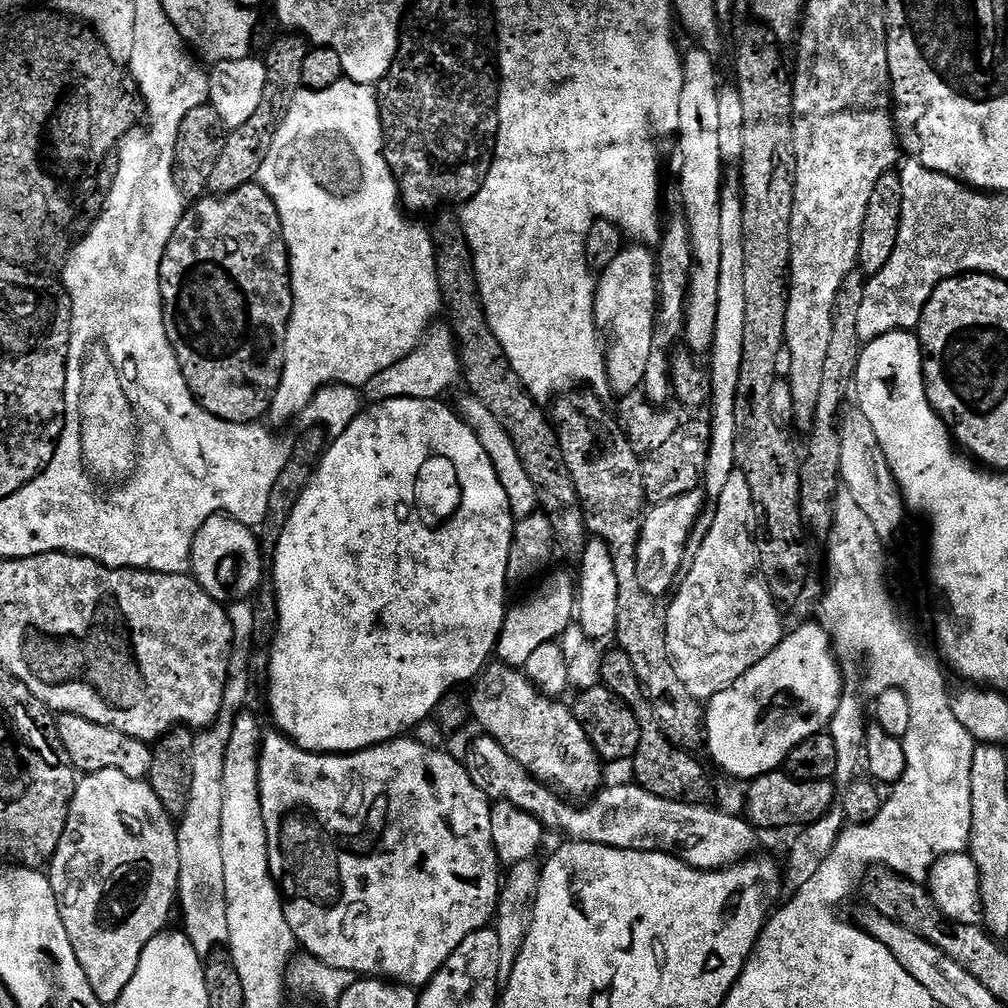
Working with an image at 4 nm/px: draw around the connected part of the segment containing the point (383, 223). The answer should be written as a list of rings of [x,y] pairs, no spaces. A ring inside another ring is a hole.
[[[341,78],[338,82],[334,82],[332,88],[326,90],[301,91],[298,96],[298,108],[299,104],[300,120],[285,118],[278,126],[278,130],[270,142],[266,162],[262,162],[262,170],[258,177],[258,182],[266,190],[266,194],[270,194],[270,198],[280,215],[282,230],[288,247],[288,265],[292,271],[292,317],[288,323],[288,333],[286,334],[284,369],[282,370],[280,385],[272,399],[270,420],[276,424],[284,424],[287,420],[294,419],[299,412],[305,411],[304,420],[306,423],[321,424],[322,427],[329,428],[332,434],[339,434],[346,431],[350,422],[354,422],[354,418],[358,418],[362,411],[359,394],[344,384],[368,384],[364,388],[364,396],[368,402],[397,400],[398,398],[440,400],[443,397],[443,392],[455,380],[461,379],[462,365],[458,345],[451,327],[444,326],[444,328],[434,329],[425,338],[424,344],[420,344],[420,339],[427,334],[432,319],[439,312],[441,315],[442,312],[440,283],[436,273],[436,252],[432,248],[431,231],[427,227],[423,228],[422,225],[415,224],[412,220],[407,220],[407,218],[412,218],[406,215],[405,209],[402,207],[400,188],[397,186],[394,174],[384,157],[384,123],[380,117],[380,97],[377,89],[371,84],[359,84],[353,80]]]

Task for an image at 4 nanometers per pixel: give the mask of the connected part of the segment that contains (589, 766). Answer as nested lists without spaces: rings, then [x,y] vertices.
[[[499,662],[489,663],[484,671],[476,677],[471,688],[471,719],[487,735],[495,738],[502,746],[502,750],[506,750],[506,754],[510,754],[510,758],[514,758],[514,762],[518,762],[518,766],[525,768],[535,780],[540,781],[541,784],[547,784],[549,788],[568,798],[584,795],[587,797],[589,794],[600,791],[605,783],[605,765],[594,750],[586,730],[582,730],[578,718],[572,713],[571,707],[567,703],[565,705],[560,704],[564,702],[545,696],[521,669],[512,668],[509,664]]]

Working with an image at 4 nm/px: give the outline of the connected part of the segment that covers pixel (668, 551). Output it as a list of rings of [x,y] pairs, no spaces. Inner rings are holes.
[[[697,490],[682,494],[678,498],[670,498],[670,502],[662,502],[647,509],[638,542],[638,582],[648,596],[661,598],[660,596],[666,595],[668,591],[668,595],[673,591],[682,572],[687,540],[701,513],[705,511],[704,502],[706,503],[705,493]]]

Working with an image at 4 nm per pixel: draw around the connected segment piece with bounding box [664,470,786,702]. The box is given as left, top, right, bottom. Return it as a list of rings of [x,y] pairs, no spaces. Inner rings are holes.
[[[736,470],[730,474],[721,496],[714,500],[714,513],[713,525],[702,542],[694,566],[683,573],[674,592],[676,601],[669,606],[668,612],[666,608],[664,616],[668,649],[676,664],[678,678],[682,678],[682,686],[701,702],[711,700],[714,694],[724,692],[738,682],[746,670],[773,652],[786,635],[784,620],[780,617],[781,605],[772,599],[772,593],[758,575],[756,507],[744,472]]]

